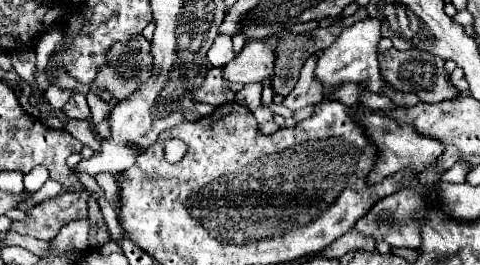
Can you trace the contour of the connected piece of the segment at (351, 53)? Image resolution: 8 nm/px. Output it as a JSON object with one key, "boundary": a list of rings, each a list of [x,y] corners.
{"boundary":[[[367,17],[365,21],[357,21],[355,25],[347,27],[337,41],[323,51],[323,55],[317,61],[317,77],[323,81],[323,85],[339,87],[345,81],[355,81],[361,85],[367,85],[369,91],[379,93],[381,91],[381,75],[379,75],[379,61],[377,61],[377,43],[379,43],[379,21]]]}

